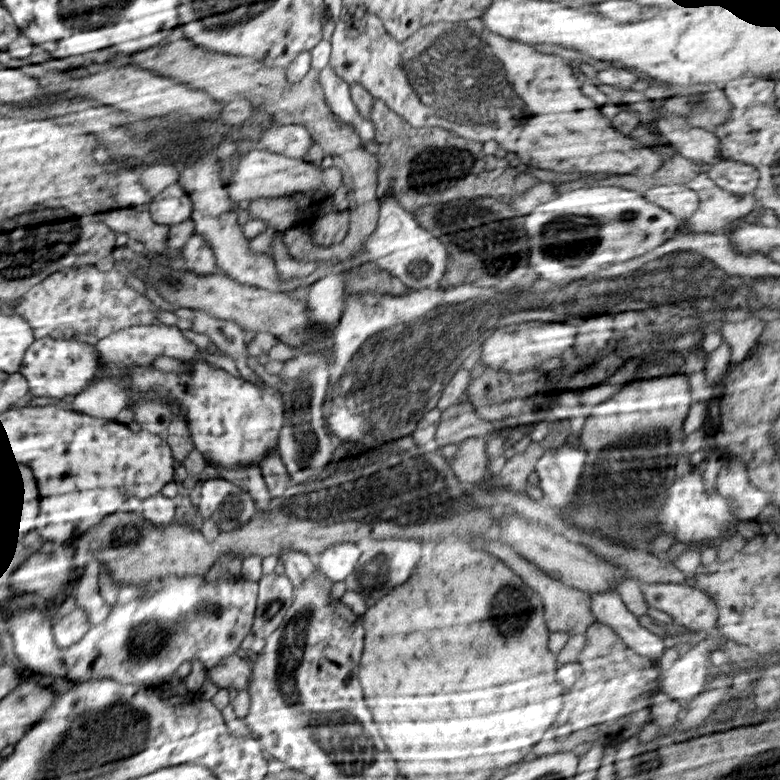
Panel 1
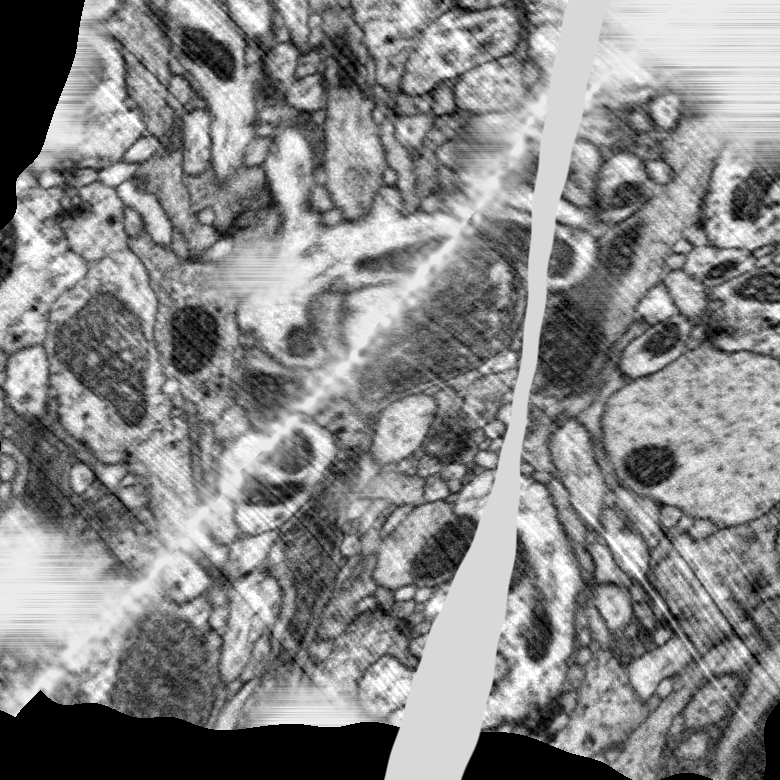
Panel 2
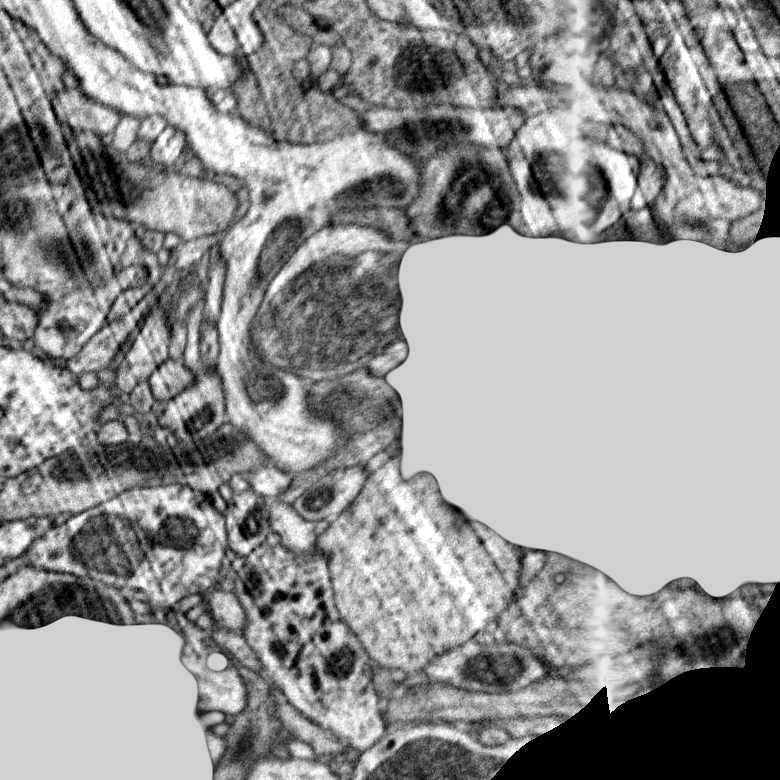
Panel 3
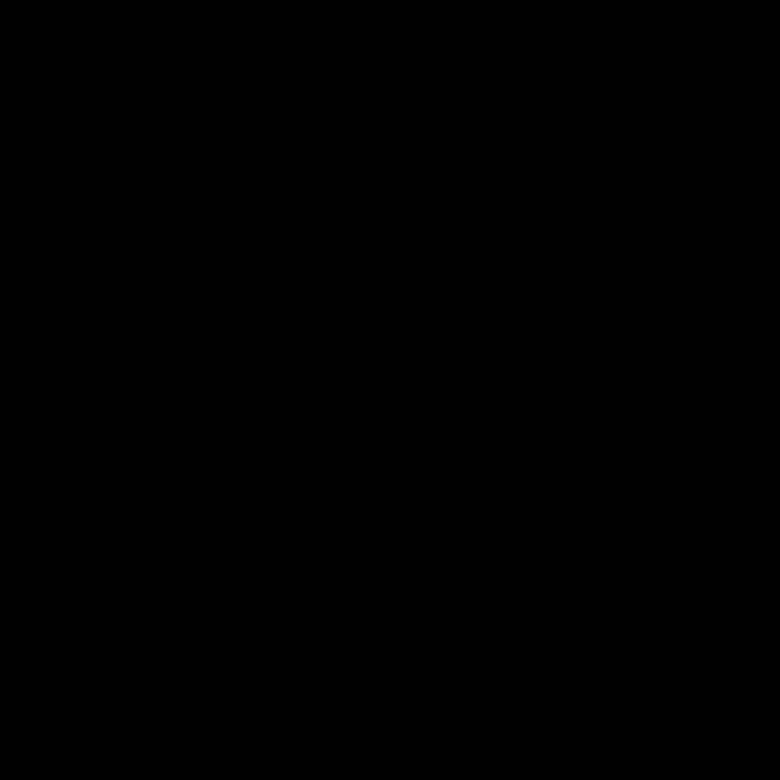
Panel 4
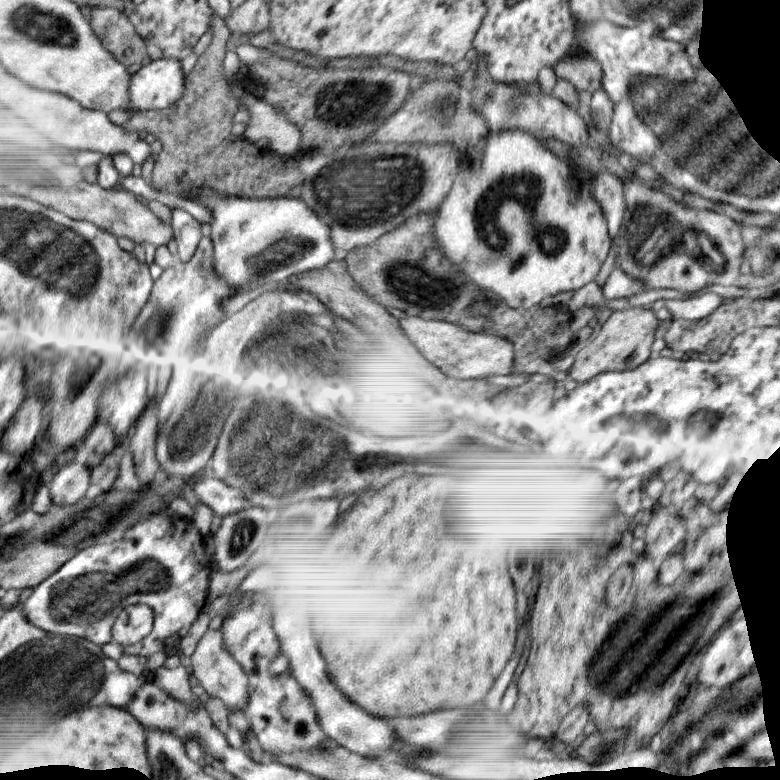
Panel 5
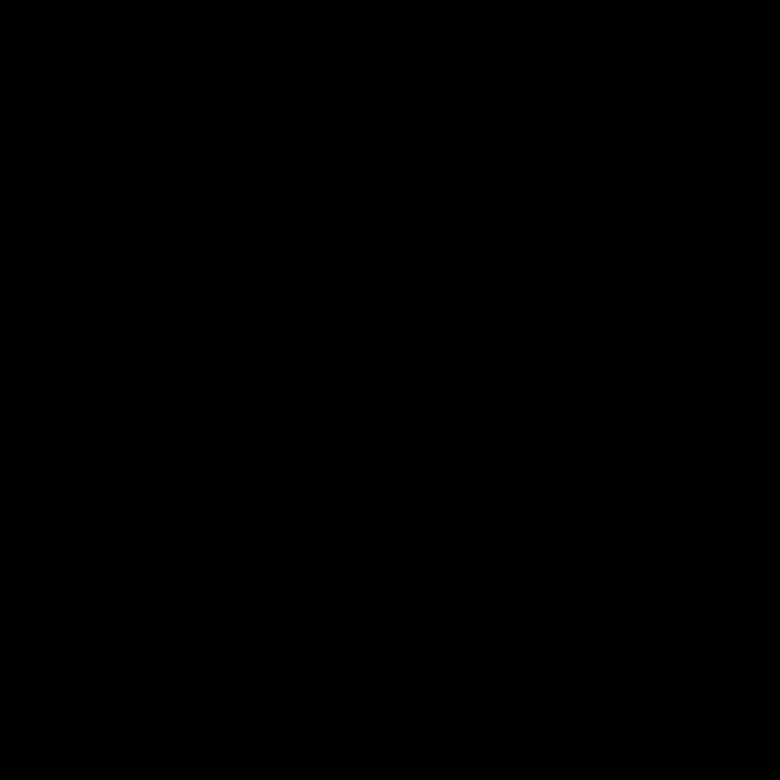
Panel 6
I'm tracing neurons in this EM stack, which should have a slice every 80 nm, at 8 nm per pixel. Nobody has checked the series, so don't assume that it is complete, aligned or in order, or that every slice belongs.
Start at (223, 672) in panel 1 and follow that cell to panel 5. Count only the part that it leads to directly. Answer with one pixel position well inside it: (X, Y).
(218, 675)

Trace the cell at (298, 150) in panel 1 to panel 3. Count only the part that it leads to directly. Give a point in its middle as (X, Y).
(232, 33)

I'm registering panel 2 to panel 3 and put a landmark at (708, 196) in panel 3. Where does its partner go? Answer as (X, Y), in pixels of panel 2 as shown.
(247, 614)

